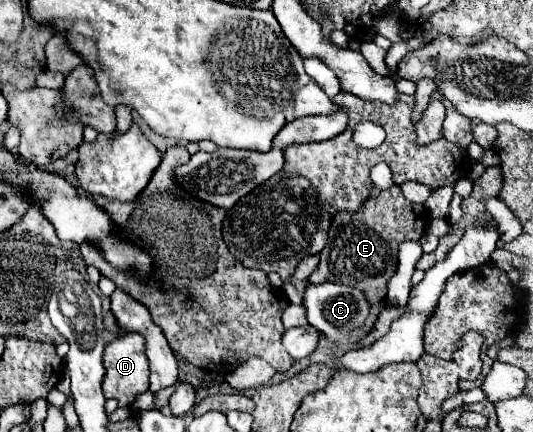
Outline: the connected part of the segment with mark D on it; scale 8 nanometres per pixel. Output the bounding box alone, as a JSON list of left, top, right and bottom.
[103,333,149,407]

